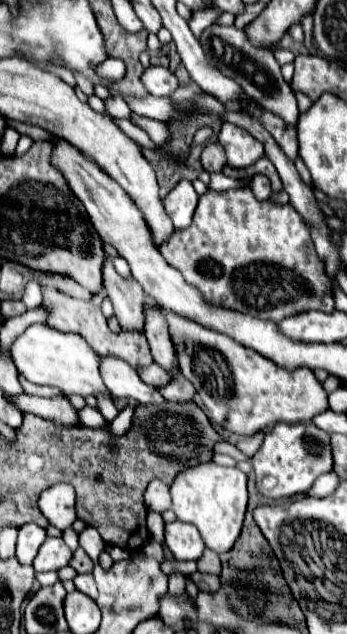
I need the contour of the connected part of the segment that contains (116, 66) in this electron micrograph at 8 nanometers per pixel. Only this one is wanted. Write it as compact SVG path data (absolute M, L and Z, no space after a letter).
M108 57L106 63L98 63L98 75L102 75L102 79L122 79L124 77L124 63L120 59Z

